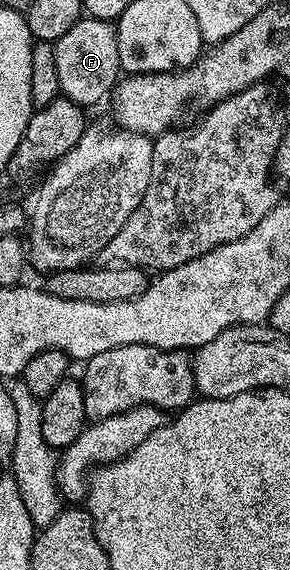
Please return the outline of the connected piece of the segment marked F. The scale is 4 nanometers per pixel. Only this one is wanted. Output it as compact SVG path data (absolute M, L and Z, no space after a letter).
M83 16L76 27L71 27L60 39L53 42L56 55L56 71L60 75L61 96L77 105L91 107L97 101L111 96L120 80L120 51L118 50L118 30L104 19Z

